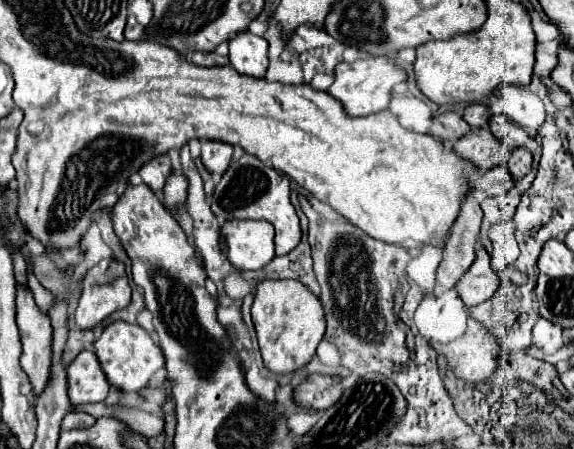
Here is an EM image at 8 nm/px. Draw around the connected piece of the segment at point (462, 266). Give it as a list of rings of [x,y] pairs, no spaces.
[[[473,187],[465,195],[461,211],[449,231],[445,251],[443,251],[443,261],[439,263],[437,269],[437,279],[433,287],[433,295],[439,297],[441,293],[449,291],[455,287],[455,281],[463,277],[463,273],[471,267],[475,259],[475,241],[479,235],[483,211],[473,197]]]

